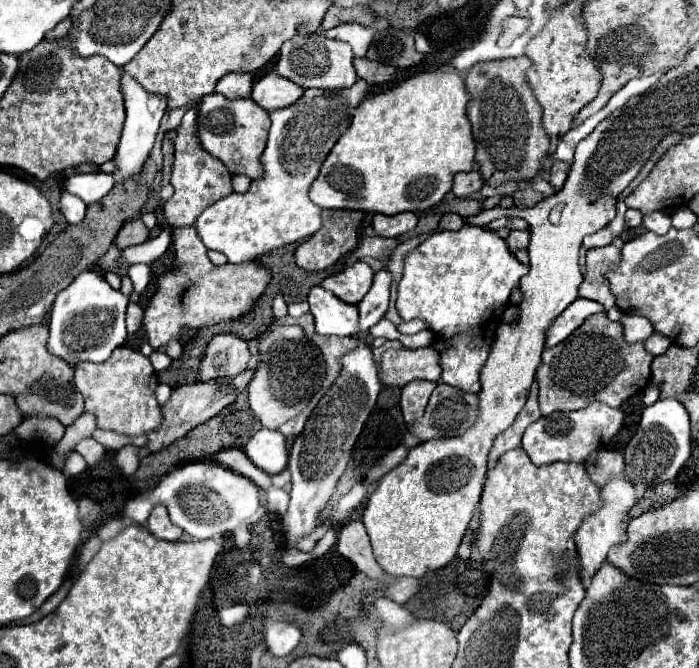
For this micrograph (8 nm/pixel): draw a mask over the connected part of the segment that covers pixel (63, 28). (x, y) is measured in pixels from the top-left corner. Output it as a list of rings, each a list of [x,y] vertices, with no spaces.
[[[65,18],[63,24],[57,24],[51,32],[47,32],[47,34],[45,34],[45,40],[57,40],[57,38],[63,38],[63,36],[67,36],[67,30],[71,30],[71,20],[69,20],[69,18]]]

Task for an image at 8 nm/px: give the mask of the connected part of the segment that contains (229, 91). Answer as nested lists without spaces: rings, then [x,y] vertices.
[[[227,74],[223,80],[217,84],[217,92],[223,94],[229,100],[241,100],[251,96],[251,86],[253,86],[253,76],[251,74]]]

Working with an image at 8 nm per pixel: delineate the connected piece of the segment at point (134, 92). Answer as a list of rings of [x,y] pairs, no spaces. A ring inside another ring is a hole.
[[[125,68],[121,70],[121,92],[123,92],[123,100],[125,100],[125,110],[127,110],[127,118],[125,118],[125,128],[121,134],[121,142],[115,154],[115,162],[117,162],[117,172],[121,178],[129,178],[129,176],[137,176],[141,172],[143,162],[149,158],[149,152],[153,148],[157,130],[159,130],[159,122],[167,110],[163,96],[153,96],[151,92],[147,92],[139,82],[135,82],[135,78],[127,76]]]

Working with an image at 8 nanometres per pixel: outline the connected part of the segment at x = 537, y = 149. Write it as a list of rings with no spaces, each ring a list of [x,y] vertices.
[[[527,56],[493,60],[475,64],[465,78],[471,96],[467,104],[467,118],[471,122],[477,154],[475,162],[485,184],[501,186],[505,182],[533,180],[543,170],[543,160],[549,152],[549,136],[543,128],[543,112],[527,82],[531,60]]]

